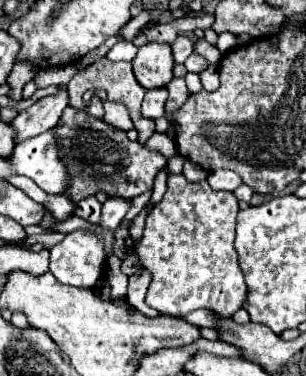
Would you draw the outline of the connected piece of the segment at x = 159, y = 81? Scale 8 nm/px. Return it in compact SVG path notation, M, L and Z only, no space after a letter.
M146 42L138 48L136 58L132 60L134 76L136 80L148 90L148 88L160 88L166 86L174 76L174 58L170 44L164 42Z

